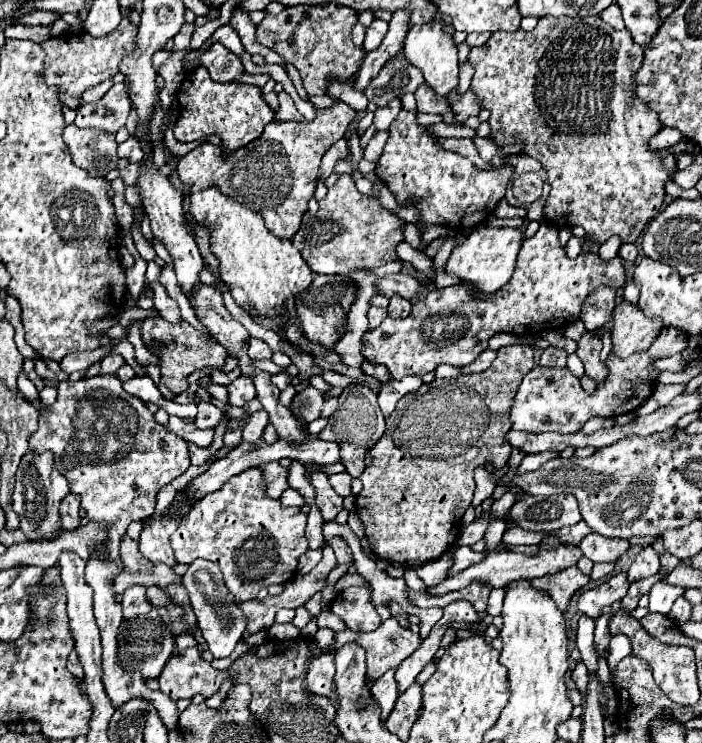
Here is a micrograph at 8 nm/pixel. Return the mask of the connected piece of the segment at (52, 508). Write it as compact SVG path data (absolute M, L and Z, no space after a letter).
M30 450L20 460L14 496L12 496L12 508L20 518L20 528L30 540L38 538L52 538L58 530L58 504L68 494L66 478L58 472L54 464L54 456L50 452L42 452L42 456L30 456Z

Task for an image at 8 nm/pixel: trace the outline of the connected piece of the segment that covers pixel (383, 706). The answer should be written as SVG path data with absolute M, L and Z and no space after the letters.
M396 668L388 670L370 688L374 700L378 702L378 706L382 710L382 724L386 722L386 716L390 716L390 712L394 710L394 700L398 700L398 694L400 694L394 677L395 672Z

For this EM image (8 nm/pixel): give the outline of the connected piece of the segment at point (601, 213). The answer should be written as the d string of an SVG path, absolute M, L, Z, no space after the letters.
M544 16L538 20L536 28L532 32L524 32L524 30L516 30L516 32L494 32L490 36L490 40L480 46L480 48L472 48L470 56L468 56L470 66L474 68L474 76L472 76L472 86L470 90L478 96L480 108L490 110L490 128L492 128L492 136L494 142L498 146L512 146L512 144L522 144L524 146L524 154L536 158L546 174L548 174L548 182L550 182L550 198L546 200L544 206L544 222L552 224L556 228L572 228L572 226L582 226L590 240L594 240L596 244L604 244L610 236L620 236L622 242L636 242L642 234L642 230L646 228L646 224L660 212L662 204L664 204L664 184L668 180L672 180L672 174L676 172L676 160L674 156L668 158L658 158L658 152L652 150L648 146L648 140L658 134L662 130L662 122L658 120L658 114L654 114L654 110L650 110L646 104L638 102L634 96L634 72L640 68L642 64L642 48L638 44L634 44L630 32L624 30L614 30L612 26L608 26L606 22L600 20L600 16L586 16L586 18L554 18L554 16Z

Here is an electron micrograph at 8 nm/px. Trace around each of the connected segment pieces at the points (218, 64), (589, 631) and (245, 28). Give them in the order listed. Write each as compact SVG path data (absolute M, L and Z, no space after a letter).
M220 42L212 44L198 60L200 66L206 66L210 70L210 76L216 82L232 82L238 76L244 74L244 66L242 60L230 52L226 46L222 46Z
M582 614L580 620L578 620L578 632L576 632L576 644L578 644L578 650L580 650L580 656L582 660L586 662L588 666L588 672L596 672L598 664L596 664L596 648L594 648L594 618Z
M236 6L232 11L230 25L237 31L241 43L248 53L251 55L259 54L263 56L267 63L278 63L282 67L286 66L283 57L256 42L256 38L254 37L256 26L250 20L249 12L245 12Z

